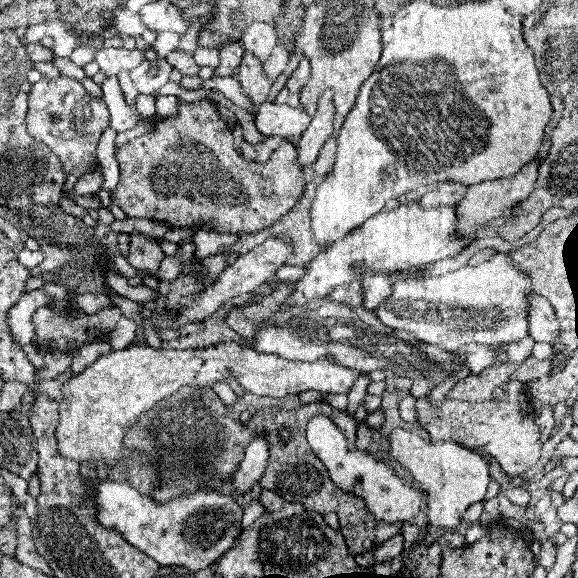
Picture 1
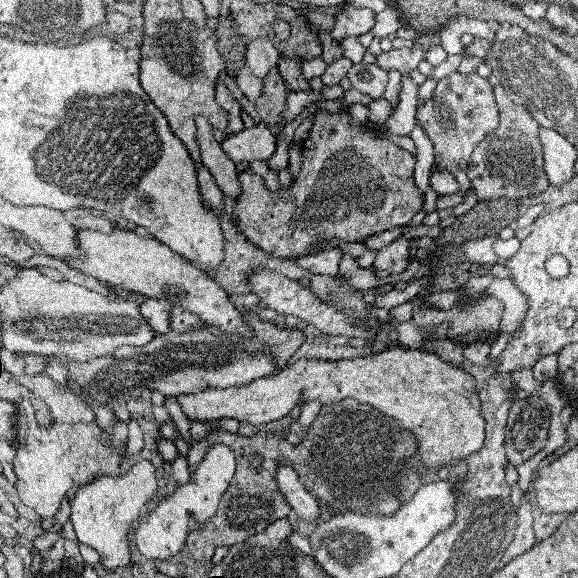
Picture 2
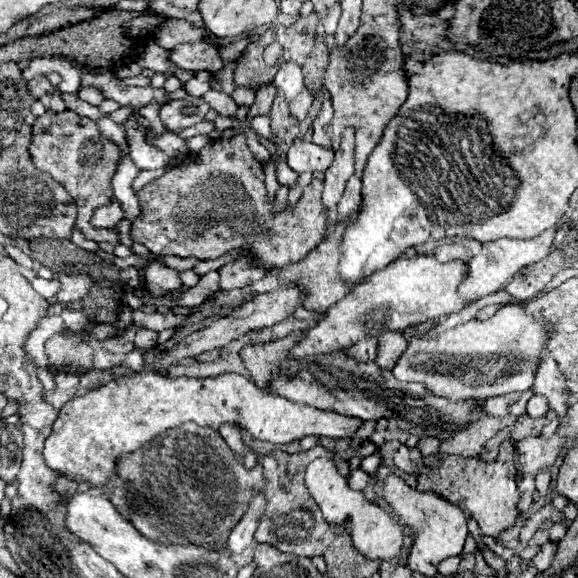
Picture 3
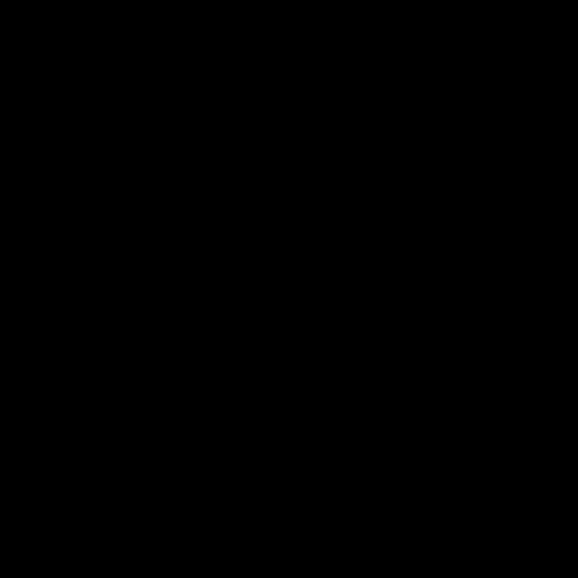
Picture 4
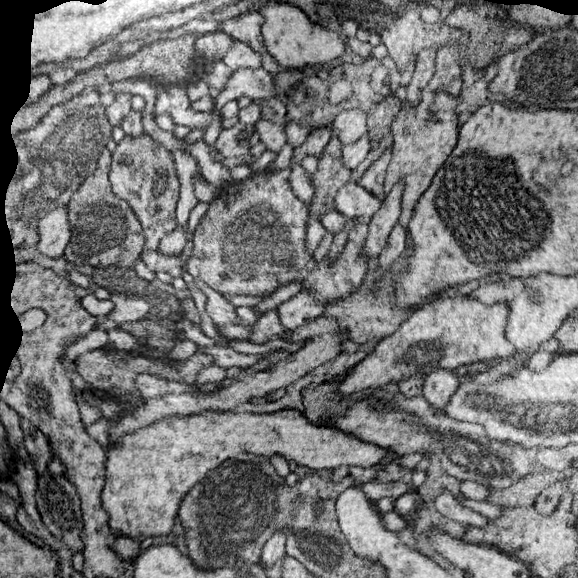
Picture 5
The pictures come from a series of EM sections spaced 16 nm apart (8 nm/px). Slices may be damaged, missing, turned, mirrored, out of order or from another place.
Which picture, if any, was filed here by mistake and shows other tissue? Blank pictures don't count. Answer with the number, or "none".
none

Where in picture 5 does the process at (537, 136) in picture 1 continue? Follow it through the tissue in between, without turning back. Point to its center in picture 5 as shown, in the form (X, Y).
(515, 191)

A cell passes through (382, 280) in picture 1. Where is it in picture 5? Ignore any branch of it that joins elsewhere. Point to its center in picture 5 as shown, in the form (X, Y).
(438, 386)

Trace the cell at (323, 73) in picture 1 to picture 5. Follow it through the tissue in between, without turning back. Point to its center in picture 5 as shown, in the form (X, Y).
(425, 139)

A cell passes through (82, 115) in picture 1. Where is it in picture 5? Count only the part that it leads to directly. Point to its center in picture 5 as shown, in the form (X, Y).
(145, 176)

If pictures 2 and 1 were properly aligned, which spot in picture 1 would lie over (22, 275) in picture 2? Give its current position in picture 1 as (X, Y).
(507, 260)

